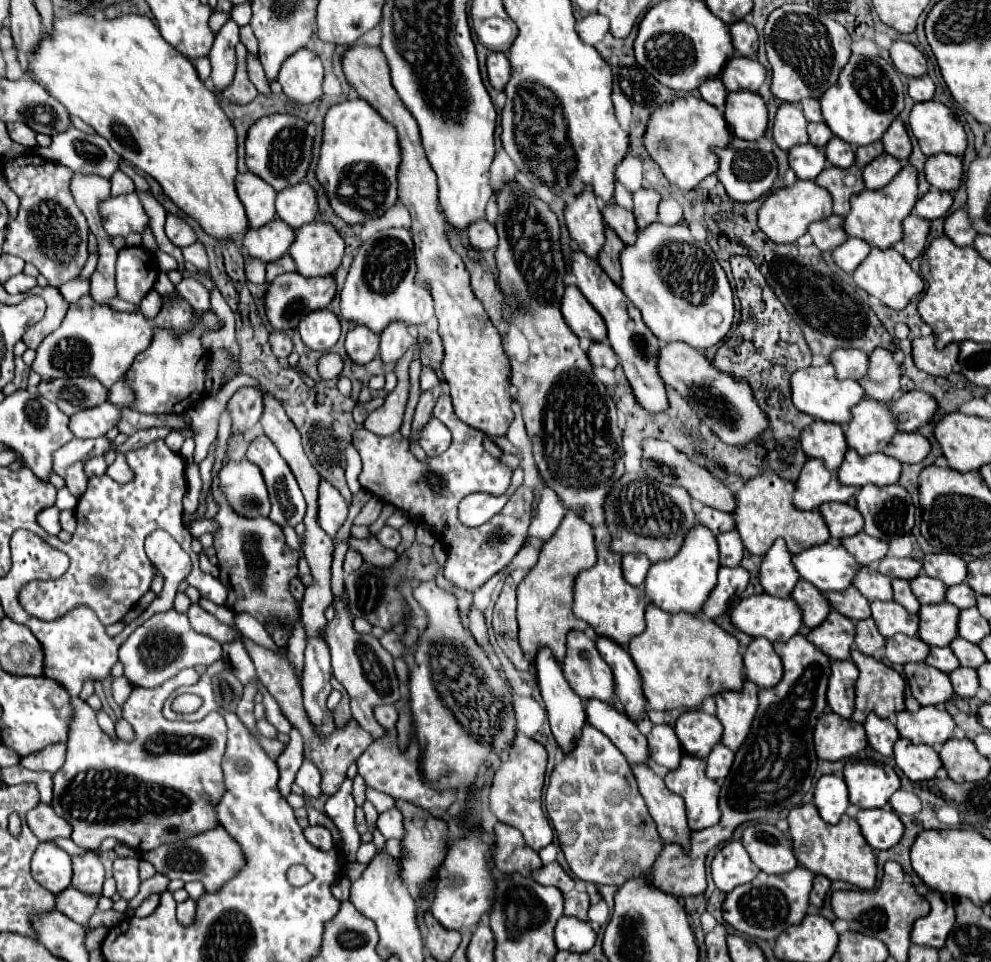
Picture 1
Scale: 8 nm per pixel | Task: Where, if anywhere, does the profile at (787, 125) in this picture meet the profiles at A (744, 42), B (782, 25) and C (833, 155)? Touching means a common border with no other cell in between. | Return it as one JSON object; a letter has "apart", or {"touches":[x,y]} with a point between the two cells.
{"A":"apart","B":{"touches":[789,102]},"C":"apart"}

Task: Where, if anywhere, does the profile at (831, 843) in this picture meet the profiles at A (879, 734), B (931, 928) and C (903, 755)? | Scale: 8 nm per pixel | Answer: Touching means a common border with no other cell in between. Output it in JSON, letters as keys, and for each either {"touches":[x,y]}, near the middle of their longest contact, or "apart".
{"A":"apart","B":"apart","C":"apart"}

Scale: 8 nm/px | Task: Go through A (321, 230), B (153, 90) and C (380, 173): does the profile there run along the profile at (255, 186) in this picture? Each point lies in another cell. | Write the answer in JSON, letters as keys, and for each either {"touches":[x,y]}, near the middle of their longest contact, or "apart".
{"A":"apart","B":{"touches":[241,200]},"C":"apart"}

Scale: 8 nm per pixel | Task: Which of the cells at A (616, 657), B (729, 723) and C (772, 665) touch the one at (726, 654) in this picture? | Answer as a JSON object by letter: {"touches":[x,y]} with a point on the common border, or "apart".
{"A":{"touches":[640,676]},"B":{"touches":[732,690]},"C":{"touches":[743,665]}}

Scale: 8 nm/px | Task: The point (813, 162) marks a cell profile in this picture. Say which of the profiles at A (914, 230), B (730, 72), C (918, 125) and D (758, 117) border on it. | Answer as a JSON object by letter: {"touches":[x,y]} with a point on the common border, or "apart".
{"A":"apart","B":"apart","C":"apart","D":"apart"}

